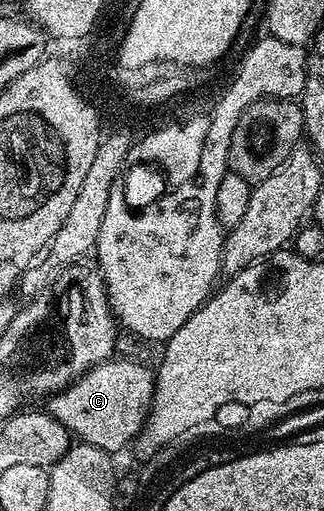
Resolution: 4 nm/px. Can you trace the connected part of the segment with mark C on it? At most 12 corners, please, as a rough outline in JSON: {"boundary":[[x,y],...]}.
{"boundary":[[152,367],[87,370],[46,413],[80,443],[134,443],[155,394]]}

